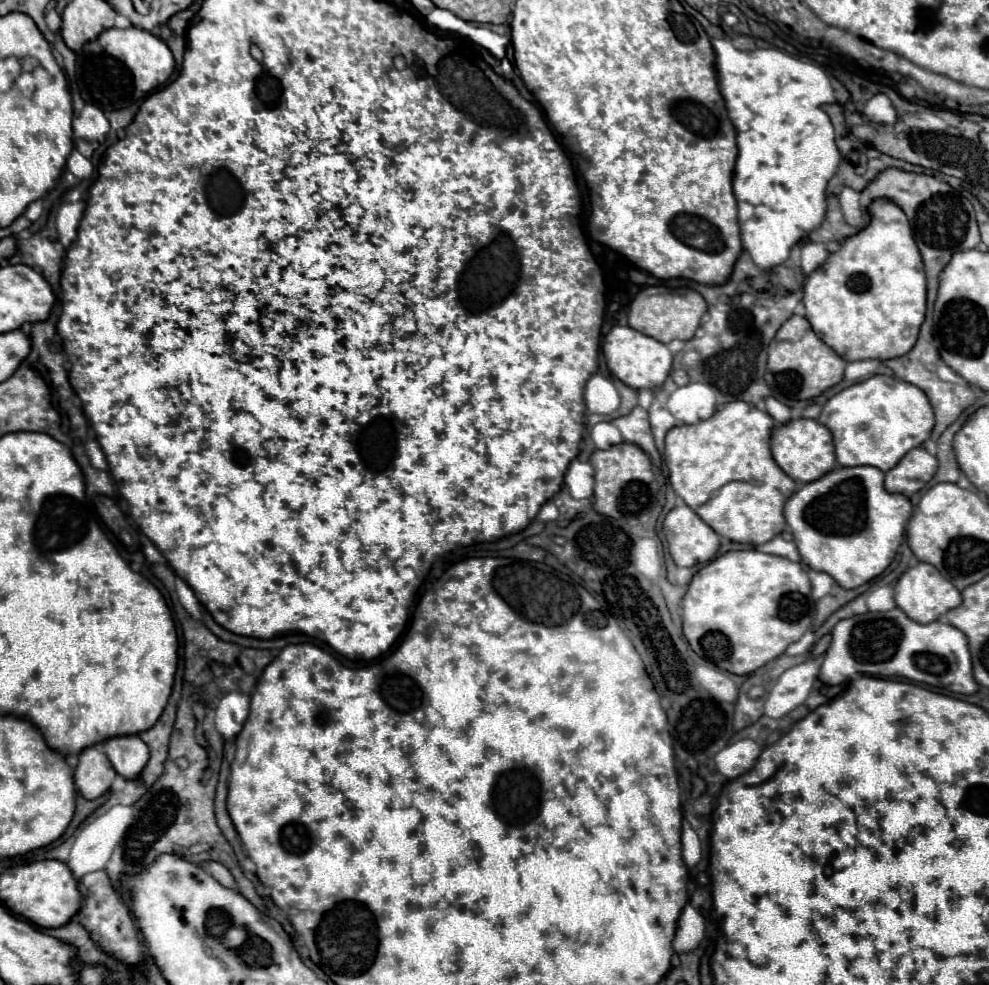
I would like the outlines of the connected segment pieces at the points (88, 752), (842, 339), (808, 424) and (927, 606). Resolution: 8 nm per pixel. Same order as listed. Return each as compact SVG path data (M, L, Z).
M89 747L79 755L79 765L75 769L75 787L83 799L97 799L111 789L117 773L109 763L107 755L99 747Z
M875 201L871 207L871 223L859 231L855 237L849 237L841 243L841 249L831 253L827 263L823 267L819 267L817 271L813 271L807 279L805 279L805 287L803 287L803 303L805 303L805 309L807 309L807 319L813 327L813 331L819 335L821 341L825 341L839 357L843 357L845 361L863 361L863 359L879 359L879 361L887 361L887 359L895 359L895 357L903 357L905 353L909 353L917 341L917 335L919 335L919 327L925 319L925 271L923 271L923 261L921 261L921 255L919 255L919 249L915 245L915 239L913 239L913 233L911 233L911 227L909 227L909 221L905 217L905 213L891 201Z
M795 419L787 425L777 425L773 429L771 451L775 463L785 471L785 475L799 483L815 481L815 477L823 477L823 473L829 473L837 467L831 431L813 419Z
M917 563L915 567L907 569L897 581L895 603L899 609L903 609L903 613L907 613L907 617L919 621L921 625L927 625L931 621L937 621L949 609L955 609L955 605L961 605L961 593L933 565Z

